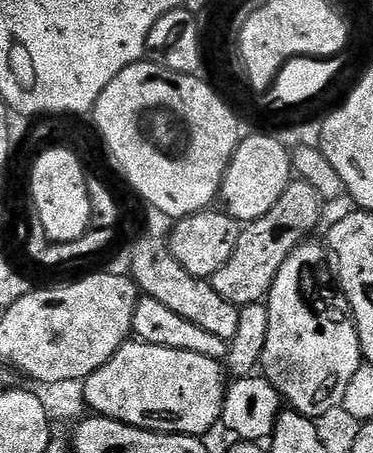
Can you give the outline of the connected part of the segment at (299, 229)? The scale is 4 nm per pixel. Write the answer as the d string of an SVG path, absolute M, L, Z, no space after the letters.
M300 177L290 181L283 197L279 197L279 201L275 201L275 209L271 209L271 213L259 217L253 223L242 226L241 236L235 245L235 253L231 253L231 259L227 261L227 265L223 265L223 269L219 269L213 274L211 282L215 293L219 293L219 297L233 303L238 309L252 303L262 302L268 296L279 269L283 269L283 261L287 261L289 254L296 247L300 247L302 243L306 242L312 236L309 234L320 225L321 208L323 208L323 202L314 185L309 185L307 181Z

